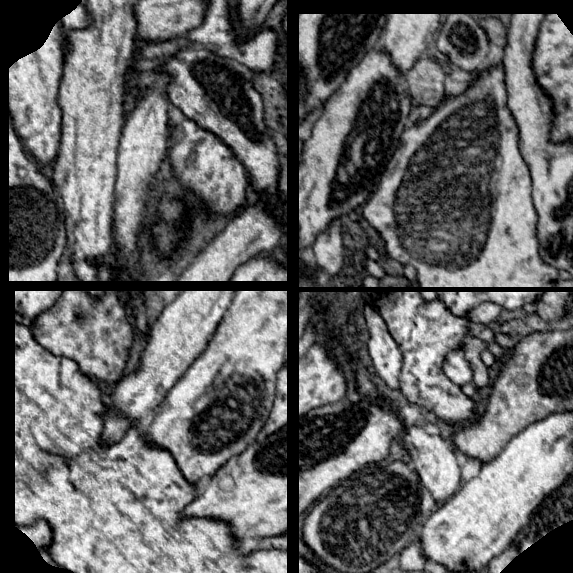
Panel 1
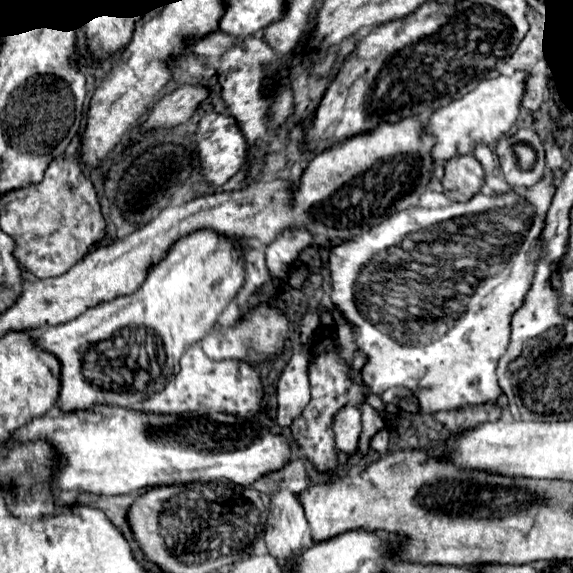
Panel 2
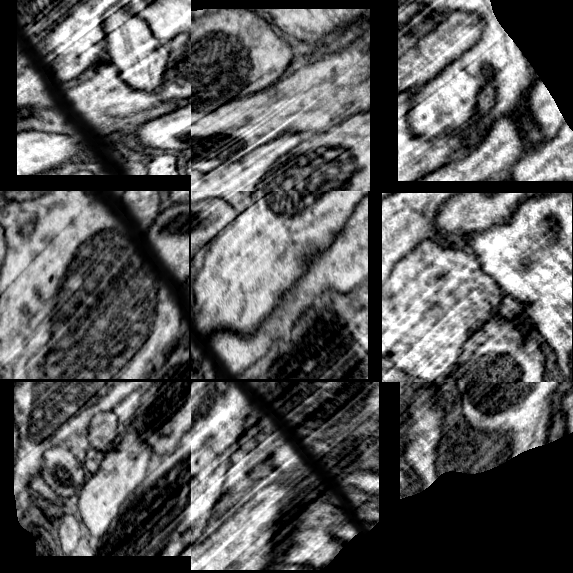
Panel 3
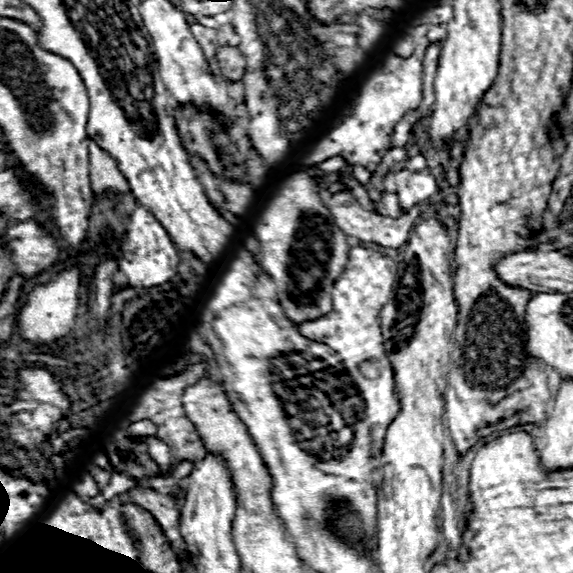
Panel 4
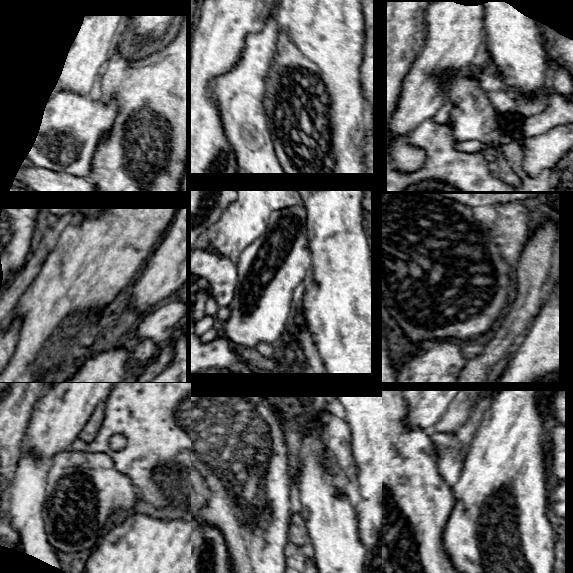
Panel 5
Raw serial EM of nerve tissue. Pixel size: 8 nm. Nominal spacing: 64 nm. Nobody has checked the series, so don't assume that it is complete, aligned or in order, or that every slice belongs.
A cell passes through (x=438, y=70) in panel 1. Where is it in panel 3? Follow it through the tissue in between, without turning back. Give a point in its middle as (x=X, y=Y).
(x=103, y=430)

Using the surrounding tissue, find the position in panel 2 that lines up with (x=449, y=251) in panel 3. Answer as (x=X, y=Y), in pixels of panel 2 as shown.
(x=26, y=265)

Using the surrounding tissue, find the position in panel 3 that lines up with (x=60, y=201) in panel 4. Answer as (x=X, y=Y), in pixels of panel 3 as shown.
(x=304, y=498)

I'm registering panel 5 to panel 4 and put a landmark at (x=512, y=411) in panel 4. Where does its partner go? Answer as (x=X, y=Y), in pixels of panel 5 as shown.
(x=133, y=81)

